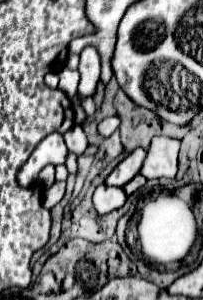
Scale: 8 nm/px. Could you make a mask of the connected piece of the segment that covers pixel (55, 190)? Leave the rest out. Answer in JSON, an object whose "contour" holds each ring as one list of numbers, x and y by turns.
{"contour":[[65,181,61,183,55,183,51,189,45,191,45,201,43,201,43,207,45,209,53,209,65,195]]}

